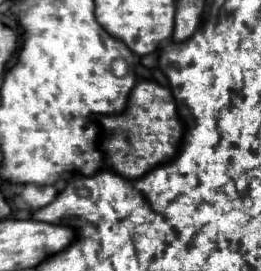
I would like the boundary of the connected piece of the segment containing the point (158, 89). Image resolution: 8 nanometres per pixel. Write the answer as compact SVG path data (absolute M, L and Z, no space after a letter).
M139 81L133 87L127 109L121 115L97 117L97 121L103 127L101 149L105 153L105 163L111 171L125 179L139 179L151 167L169 163L177 155L185 135L185 123L175 107L173 93L169 87L155 81Z

